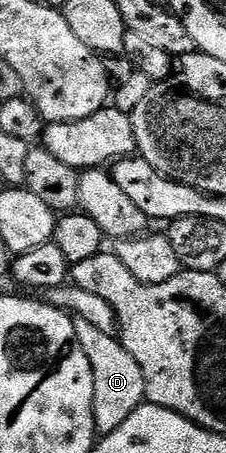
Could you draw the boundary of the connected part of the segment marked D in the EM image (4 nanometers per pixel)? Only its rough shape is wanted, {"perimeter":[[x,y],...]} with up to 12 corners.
{"perimeter":[[76,319],[95,376],[98,435],[146,401],[143,368],[120,337]]}

